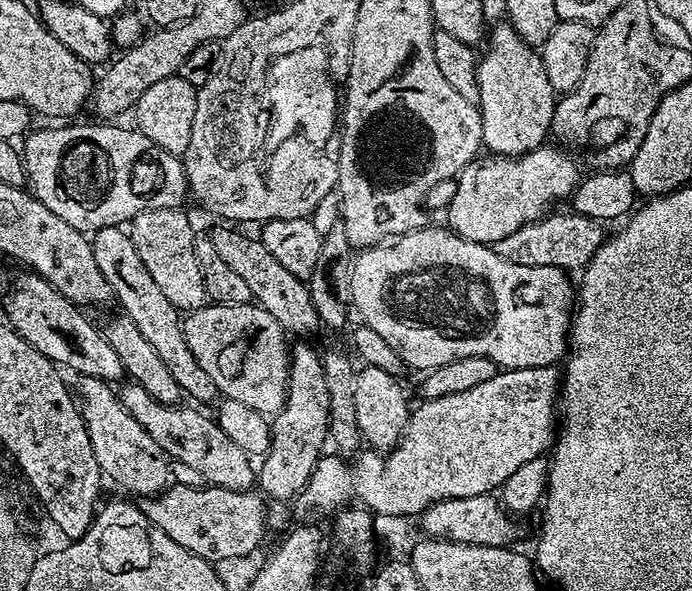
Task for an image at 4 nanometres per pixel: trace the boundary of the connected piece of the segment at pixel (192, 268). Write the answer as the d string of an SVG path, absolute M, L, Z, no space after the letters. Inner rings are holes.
M163 208L140 212L130 221L130 235L142 266L146 266L150 278L170 298L181 313L196 312L209 303L206 286L202 282L202 270L196 257L196 236L192 224L183 216L180 208Z

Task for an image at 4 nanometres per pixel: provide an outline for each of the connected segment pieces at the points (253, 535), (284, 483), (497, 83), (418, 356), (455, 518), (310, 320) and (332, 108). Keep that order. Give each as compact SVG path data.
M173 483L155 496L141 499L138 507L146 514L149 522L158 526L158 530L162 530L170 538L174 538L178 546L190 550L190 554L198 554L198 558L209 562L226 562L230 558L253 555L257 551L255 548L263 542L264 527L268 524L268 512L264 509L264 504L266 505L265 497L256 490L235 492L225 488L191 488Z
M308 342L291 345L286 402L271 421L272 441L262 457L264 465L258 468L258 488L269 501L295 501L325 451L324 443L329 443L330 390L326 388L321 357L321 353L315 352Z
M501 22L493 32L491 29L487 44L488 53L485 56L483 53L478 60L483 147L498 156L522 156L549 139L558 93L550 86L539 51L527 44L511 24Z
M425 226L407 232L399 237L391 246L373 246L365 248L355 257L352 265L352 304L362 312L365 325L382 334L390 346L394 346L397 354L403 358L409 369L424 368L431 370L438 366L446 366L446 362L458 362L458 358L490 358L490 362L496 364L497 369L510 368L551 368L559 365L565 359L570 347L570 329L574 315L574 284L568 281L569 273L563 268L552 266L518 266L514 262L506 262L496 252L495 247L478 242L470 242L453 232L447 226L431 228Z
M493 494L470 495L469 498L446 499L429 505L420 518L425 535L433 539L460 541L470 545L490 545L495 548L513 547L524 536L523 528L514 520Z
M232 226L222 227L226 228L211 229L214 250L218 250L221 258L237 271L245 283L248 283L253 301L270 314L274 314L274 322L283 326L285 333L292 335L293 332L296 338L308 338L311 332L321 331L318 310L314 308L307 283L277 262L276 257L266 249L261 239L246 236Z
M323 47L298 50L294 54L279 56L273 73L276 100L276 121L280 132L287 138L291 127L306 123L316 135L333 134L335 124L338 124L338 88L329 71L329 54Z

